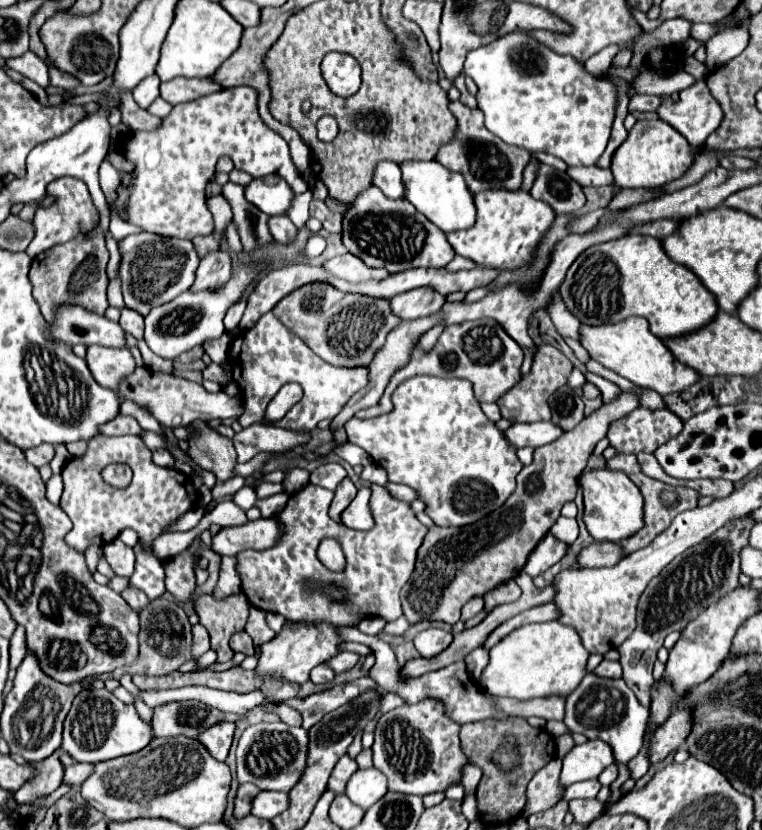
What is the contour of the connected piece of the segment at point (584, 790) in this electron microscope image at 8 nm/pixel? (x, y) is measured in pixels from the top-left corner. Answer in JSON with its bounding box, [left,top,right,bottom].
[563,780,600,802]

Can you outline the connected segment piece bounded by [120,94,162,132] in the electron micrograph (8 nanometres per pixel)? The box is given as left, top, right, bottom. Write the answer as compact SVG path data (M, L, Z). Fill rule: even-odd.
M124 94L124 96L122 96L120 114L122 114L122 124L124 124L130 132L136 132L136 130L156 130L156 128L160 128L160 124L162 124L162 118L152 116L148 110L142 110L142 108L134 102L132 94Z

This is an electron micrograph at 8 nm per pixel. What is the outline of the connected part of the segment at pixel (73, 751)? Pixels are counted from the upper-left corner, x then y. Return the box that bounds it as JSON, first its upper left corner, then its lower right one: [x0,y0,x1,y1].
[62,688,150,762]

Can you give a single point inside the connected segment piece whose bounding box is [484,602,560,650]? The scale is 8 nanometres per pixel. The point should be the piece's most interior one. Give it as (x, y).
(546, 612)

